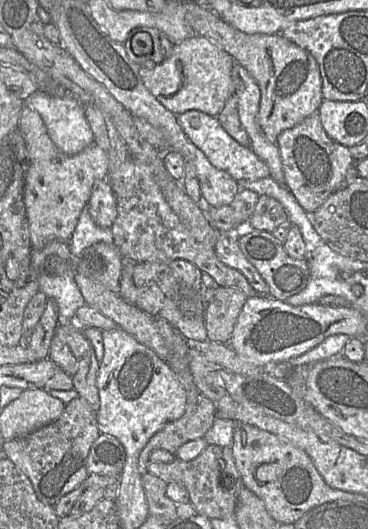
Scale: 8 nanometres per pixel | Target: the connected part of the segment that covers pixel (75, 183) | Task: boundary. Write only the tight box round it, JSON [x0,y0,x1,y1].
[18,106,109,250]

